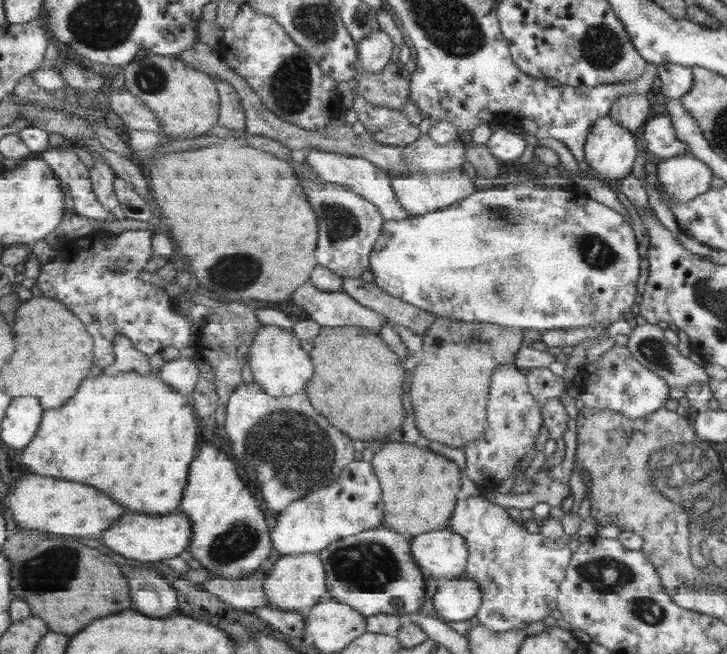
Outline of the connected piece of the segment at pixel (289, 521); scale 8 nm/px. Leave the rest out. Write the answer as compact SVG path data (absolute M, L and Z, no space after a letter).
M362 459L353 461L346 465L341 476L333 482L331 486L325 486L319 490L309 493L307 496L292 502L287 509L282 510L278 515L278 523L272 531L273 547L283 555L301 555L321 553L328 549L330 545L341 541L343 538L360 534L365 530L381 528L384 516L384 493L380 478L372 467L372 461L367 462Z

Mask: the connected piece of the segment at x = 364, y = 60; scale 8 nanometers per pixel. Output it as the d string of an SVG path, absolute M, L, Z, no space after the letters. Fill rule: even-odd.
M379 30L358 44L359 66L363 66L364 72L379 73L391 64L395 44L389 34Z

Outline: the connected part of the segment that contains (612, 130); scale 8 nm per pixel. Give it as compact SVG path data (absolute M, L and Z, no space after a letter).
M603 116L590 128L584 142L584 161L593 170L594 177L598 181L612 183L621 181L631 174L631 164L637 154L637 139L633 133L615 123L609 116Z

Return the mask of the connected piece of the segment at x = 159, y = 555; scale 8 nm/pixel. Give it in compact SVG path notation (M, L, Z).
M127 510L121 520L115 522L99 538L105 547L121 557L149 564L178 557L183 550L187 550L192 545L193 536L195 536L193 519L189 519L182 511L159 517L158 515L144 515Z

